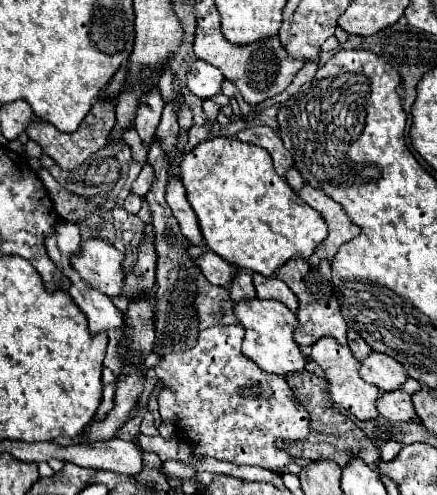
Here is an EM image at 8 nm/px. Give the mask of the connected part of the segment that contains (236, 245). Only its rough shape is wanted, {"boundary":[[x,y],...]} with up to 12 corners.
{"boundary":[[227,136],[183,156],[207,248],[273,276],[327,222]]}

